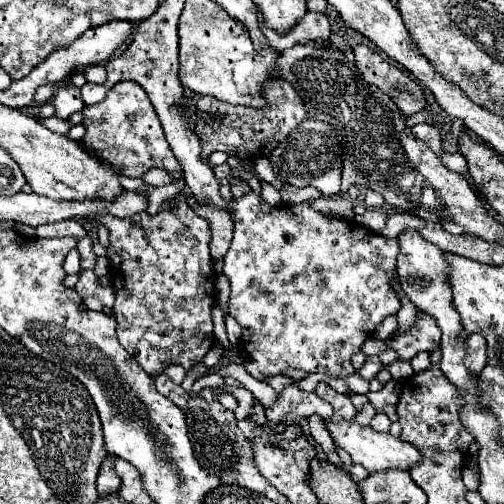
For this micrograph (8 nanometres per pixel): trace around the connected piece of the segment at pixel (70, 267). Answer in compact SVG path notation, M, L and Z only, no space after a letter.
M72 248L64 260L64 270L68 274L78 274L80 272L80 254L76 248Z

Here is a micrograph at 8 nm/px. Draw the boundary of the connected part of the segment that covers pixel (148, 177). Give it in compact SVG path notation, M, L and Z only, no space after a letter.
M159 168L149 170L146 174L144 174L142 179L144 182L156 187L167 185L174 180L168 172Z

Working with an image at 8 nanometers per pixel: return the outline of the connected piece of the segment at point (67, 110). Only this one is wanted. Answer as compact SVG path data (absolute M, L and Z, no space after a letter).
M58 88L52 104L56 108L56 116L62 120L68 120L74 112L80 112L84 108L80 90L76 88Z

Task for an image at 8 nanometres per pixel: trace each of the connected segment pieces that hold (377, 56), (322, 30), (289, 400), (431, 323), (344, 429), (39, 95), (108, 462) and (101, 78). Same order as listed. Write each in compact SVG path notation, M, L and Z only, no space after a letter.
M366 44L354 46L356 66L366 82L384 90L400 108L404 116L412 116L426 106L422 86L412 80L404 70L392 64L382 52Z
M258 12L258 20L260 20L258 22L260 30L264 32L268 44L280 52L298 44L298 42L310 42L310 40L326 38L330 34L330 22L328 22L326 14L318 14L318 12L306 12L302 16L302 20L298 22L298 26L294 26L294 30L290 30L286 34L278 34L276 30L266 28L262 22L262 12Z
M290 386L284 392L280 392L276 406L266 410L266 418L270 424L276 426L286 420L286 414L304 416L304 418L308 418L312 414L320 414L322 418L330 418L332 406L328 402L324 402L322 398L318 398L314 392L304 392L296 386Z
M418 310L416 326L406 334L392 336L388 344L400 354L402 360L410 360L418 352L432 352L440 346L440 328L432 316Z
M324 420L328 432L334 438L334 444L342 450L346 450L352 456L352 462L362 464L370 474L380 472L380 470L410 470L416 464L420 464L422 460L422 452L410 444L410 442L402 442L402 438L392 436L390 432L374 432L372 428L362 428L356 422L332 422L332 420Z
M46 84L46 86L40 86L40 88L36 90L36 94L34 94L34 104L44 104L44 102L48 102L48 100L52 98L54 90L56 90L56 84Z
M106 458L100 466L100 472L98 472L98 492L100 494L106 494L106 492L118 492L120 488L120 478L116 476L114 468L112 468L112 458Z
M90 66L84 70L86 82L94 82L94 84L104 84L106 82L106 70L104 66Z

